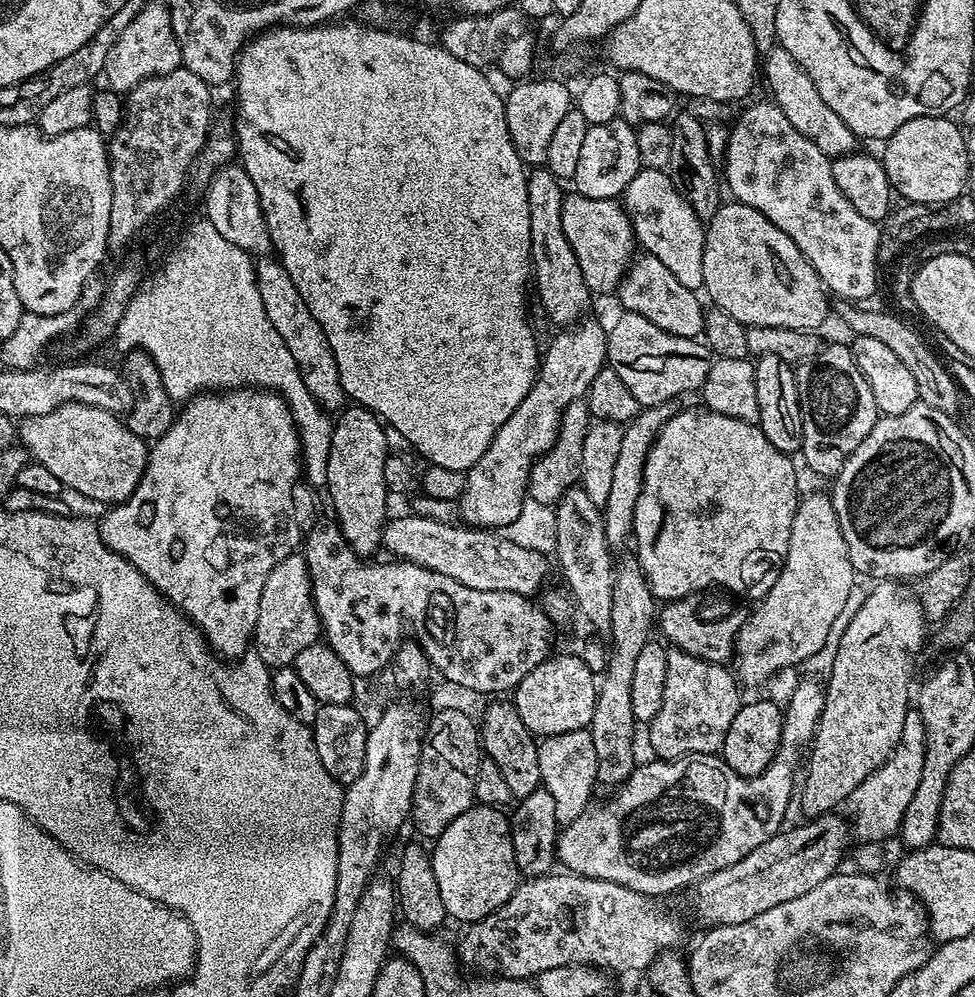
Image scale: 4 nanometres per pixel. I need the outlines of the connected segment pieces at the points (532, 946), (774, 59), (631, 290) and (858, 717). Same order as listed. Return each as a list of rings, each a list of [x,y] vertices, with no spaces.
[[[549,874],[545,876],[533,876],[524,878],[517,883],[516,888],[510,894],[510,898],[498,910],[486,914],[481,920],[469,923],[467,925],[468,933],[464,936],[460,948],[458,944],[458,960],[461,965],[468,968],[477,968],[477,973],[487,974],[492,978],[503,978],[506,980],[527,980],[531,981],[542,970],[554,970],[554,966],[566,966],[567,964],[592,964],[595,968],[603,968],[609,973],[615,972],[636,972],[643,973],[652,962],[657,960],[661,952],[675,949],[680,939],[684,936],[684,928],[680,925],[680,920],[676,916],[671,916],[668,912],[660,909],[661,901],[655,896],[647,896],[641,892],[630,890],[626,886],[618,886],[618,882],[606,882],[605,880],[595,880],[589,876],[577,876],[575,874],[563,874],[556,876]]]
[[[775,46],[769,49],[762,62],[762,76],[763,79],[764,76],[768,79],[768,88],[772,91],[771,99],[786,114],[786,118],[793,123],[800,134],[805,134],[810,138],[823,153],[830,158],[835,158],[855,151],[858,137],[822,100],[814,82],[810,82],[810,74],[806,74],[806,70],[802,70],[802,66],[794,62],[794,58],[785,48]]]
[[[641,255],[629,265],[627,274],[620,281],[619,296],[625,311],[641,314],[670,334],[695,339],[703,333],[705,309],[697,298],[697,291],[680,284],[668,267],[652,255]]]
[[[879,581],[875,585],[876,589],[867,593],[861,609],[850,618],[844,632],[835,641],[833,664],[826,673],[824,709],[820,711],[820,721],[816,723],[815,735],[806,756],[808,773],[804,776],[804,785],[801,788],[799,785],[798,788],[798,804],[800,800],[800,808],[805,812],[805,817],[815,818],[839,809],[863,779],[874,774],[892,757],[892,751],[902,738],[903,723],[914,692],[912,667],[916,664],[916,655],[924,642],[926,627],[924,611],[917,595],[904,584],[907,583]]]

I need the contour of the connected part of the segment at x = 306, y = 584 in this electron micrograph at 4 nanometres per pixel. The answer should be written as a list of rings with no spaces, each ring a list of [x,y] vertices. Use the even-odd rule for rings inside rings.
[[[293,554],[282,558],[262,586],[262,602],[258,606],[258,622],[254,637],[254,651],[268,664],[269,669],[295,665],[298,654],[306,646],[321,639],[320,615],[312,597],[312,583],[303,555]]]

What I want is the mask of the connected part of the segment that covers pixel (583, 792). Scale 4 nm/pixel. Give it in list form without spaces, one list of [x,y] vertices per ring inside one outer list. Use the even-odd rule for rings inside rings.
[[[588,728],[570,730],[566,734],[545,736],[538,744],[538,766],[542,787],[554,796],[555,813],[560,826],[574,822],[578,814],[593,803],[592,791],[598,788],[596,771],[598,754],[594,754],[594,738]]]

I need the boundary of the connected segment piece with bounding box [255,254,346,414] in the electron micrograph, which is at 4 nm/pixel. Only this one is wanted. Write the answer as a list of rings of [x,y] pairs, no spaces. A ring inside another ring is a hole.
[[[275,255],[259,257],[255,261],[256,285],[262,297],[262,307],[266,309],[266,318],[270,318],[270,326],[278,330],[282,342],[294,354],[294,362],[302,374],[302,382],[306,382],[306,390],[314,394],[314,398],[323,406],[324,411],[336,414],[345,407],[344,387],[338,374],[338,362],[334,362],[334,350],[330,350],[330,342],[326,342],[326,334],[322,326],[318,326],[318,318],[310,314],[310,306],[302,302],[302,294],[298,294],[298,286],[294,286],[294,278],[286,274],[284,265]]]

